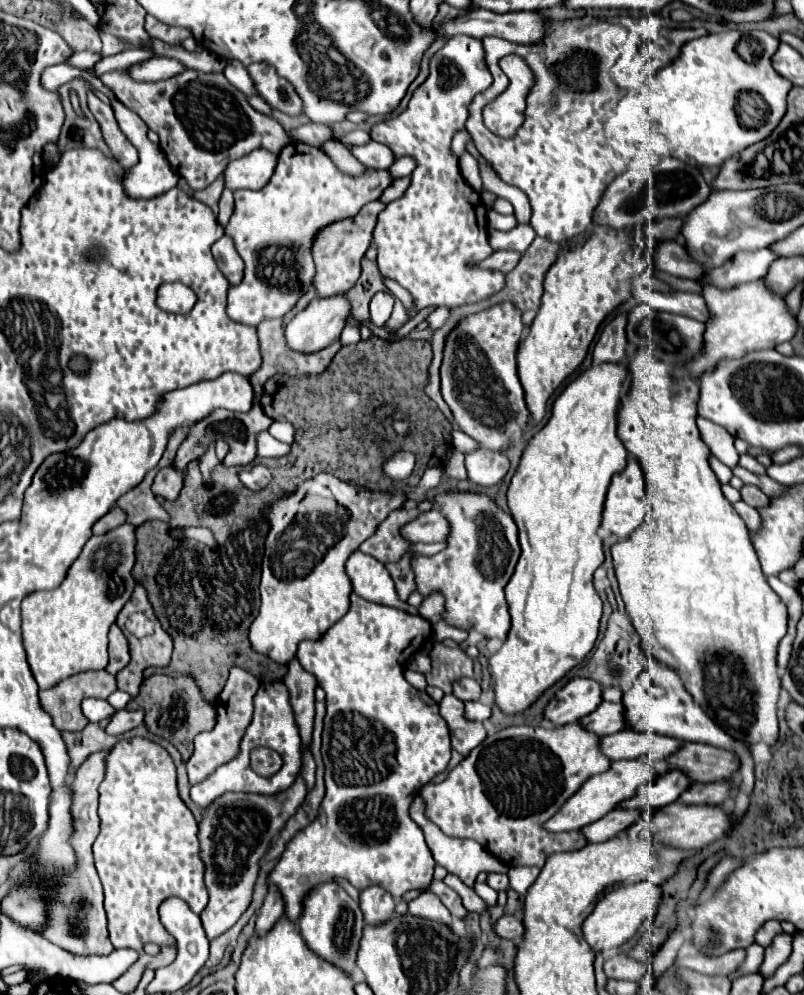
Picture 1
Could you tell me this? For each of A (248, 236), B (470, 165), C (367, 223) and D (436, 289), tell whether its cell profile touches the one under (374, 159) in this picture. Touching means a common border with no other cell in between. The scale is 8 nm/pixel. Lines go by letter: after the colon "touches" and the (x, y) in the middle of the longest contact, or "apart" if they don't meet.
A: touches (377, 169)
B: apart
C: apart
D: touches (385, 145)

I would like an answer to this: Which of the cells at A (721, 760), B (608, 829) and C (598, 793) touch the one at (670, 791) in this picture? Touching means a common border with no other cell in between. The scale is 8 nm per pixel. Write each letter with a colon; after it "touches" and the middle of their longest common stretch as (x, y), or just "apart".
A: touches (682, 773)
B: touches (631, 808)
C: touches (637, 790)

